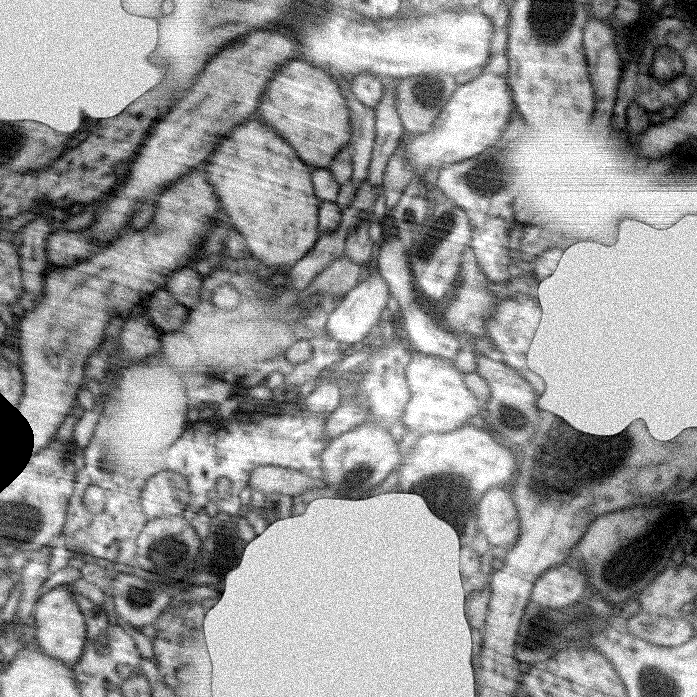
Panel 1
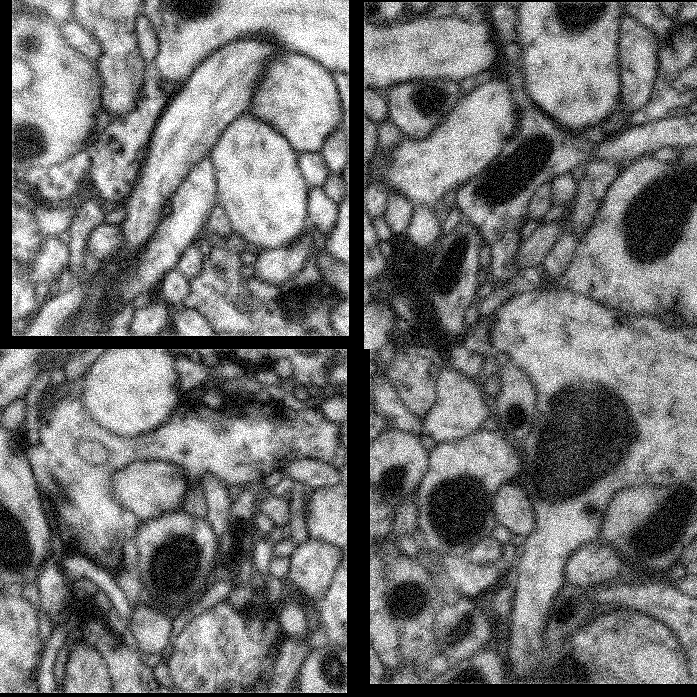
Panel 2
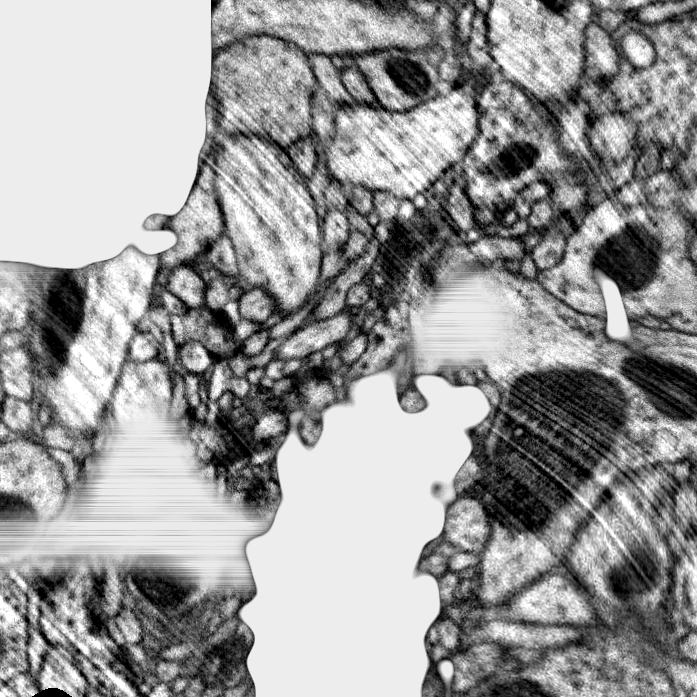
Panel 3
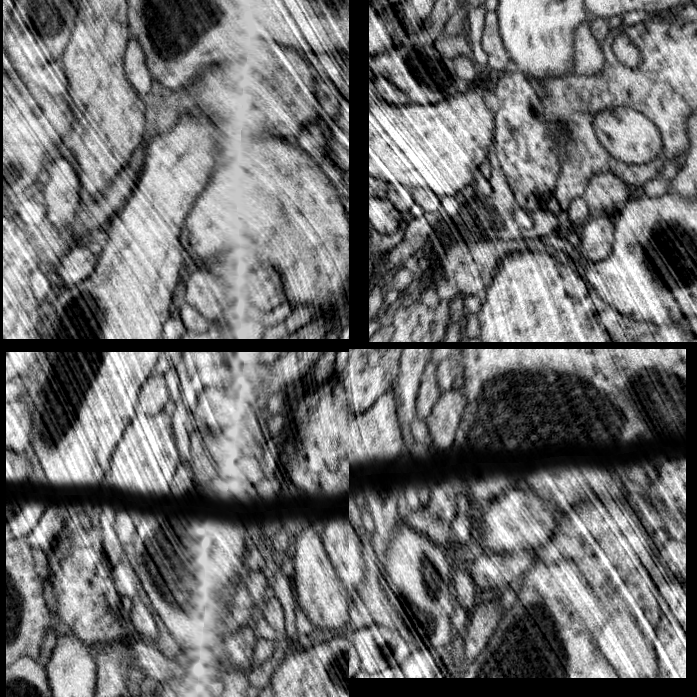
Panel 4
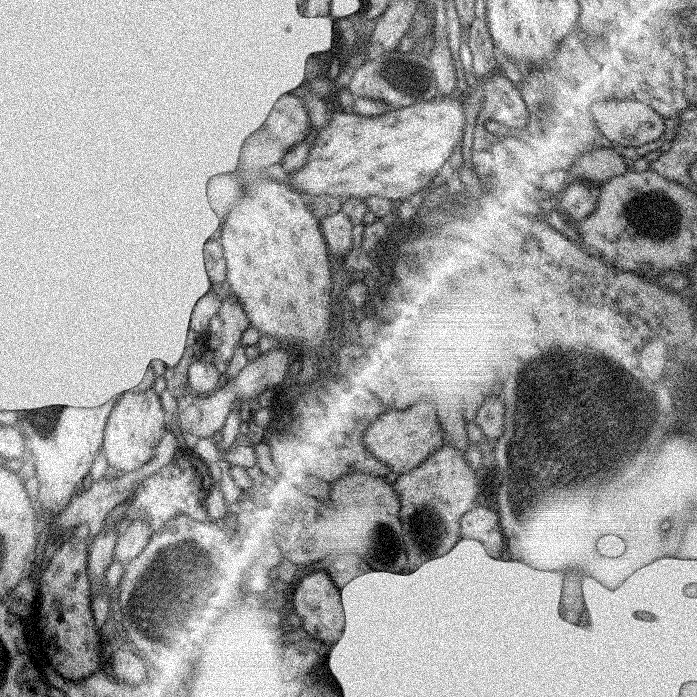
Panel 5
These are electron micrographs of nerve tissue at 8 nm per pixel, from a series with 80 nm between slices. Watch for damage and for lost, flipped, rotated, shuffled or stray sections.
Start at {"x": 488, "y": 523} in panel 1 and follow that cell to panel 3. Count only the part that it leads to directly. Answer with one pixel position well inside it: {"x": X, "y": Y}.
{"x": 465, "y": 527}

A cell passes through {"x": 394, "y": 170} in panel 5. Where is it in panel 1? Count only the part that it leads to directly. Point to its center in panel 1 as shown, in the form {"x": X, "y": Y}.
{"x": 478, "y": 115}

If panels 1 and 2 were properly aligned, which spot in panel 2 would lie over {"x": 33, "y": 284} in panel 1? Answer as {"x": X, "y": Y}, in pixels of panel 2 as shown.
{"x": 77, "y": 273}

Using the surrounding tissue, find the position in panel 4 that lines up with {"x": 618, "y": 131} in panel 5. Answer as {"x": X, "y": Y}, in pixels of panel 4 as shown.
{"x": 620, "y": 146}

